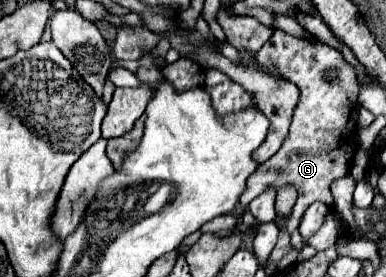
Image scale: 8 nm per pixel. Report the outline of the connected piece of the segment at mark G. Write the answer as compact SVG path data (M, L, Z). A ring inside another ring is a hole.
M276 30L274 36L256 52L258 60L262 64L274 64L282 72L284 80L290 80L300 88L300 102L298 110L294 110L290 134L282 148L258 168L256 176L250 176L248 188L242 194L240 204L244 208L250 206L250 202L266 192L266 188L280 190L284 186L294 186L298 190L298 200L288 216L276 214L276 224L292 234L300 224L300 220L312 202L320 200L326 206L334 206L334 198L330 192L330 184L338 178L344 178L350 174L352 156L358 148L356 144L356 130L358 130L358 86L354 82L354 70L352 66L340 56L338 50L318 42L310 44L306 40L294 38L282 30ZM334 66L338 68L338 84L326 84L322 80L324 68Z

